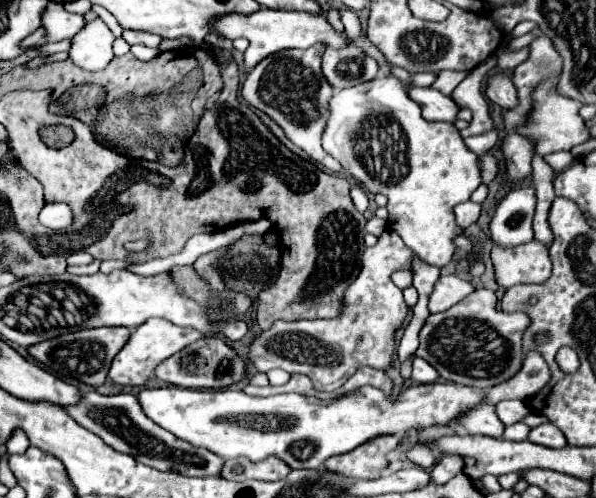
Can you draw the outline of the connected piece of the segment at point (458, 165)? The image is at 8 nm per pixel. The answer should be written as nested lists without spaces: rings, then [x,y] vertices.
[[[393,75],[333,91],[331,101],[337,101],[335,105],[339,107],[347,107],[347,111],[335,115],[339,119],[347,117],[349,123],[329,137],[325,127],[321,139],[323,149],[367,191],[373,195],[383,193],[389,199],[387,225],[401,235],[413,253],[431,265],[445,267],[455,251],[451,239],[459,235],[453,207],[467,201],[483,183],[479,155],[465,147],[453,123],[425,121],[419,105],[409,99]]]

